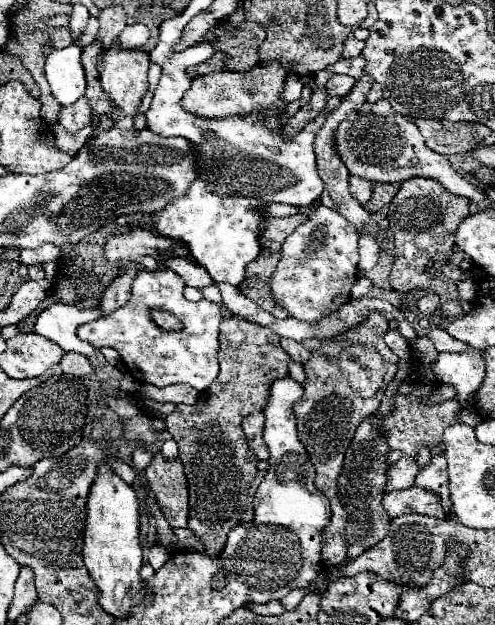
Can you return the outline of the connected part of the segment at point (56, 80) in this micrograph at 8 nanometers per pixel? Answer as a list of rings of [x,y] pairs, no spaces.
[[[44,38],[42,52],[46,52],[46,78],[54,98],[62,106],[74,104],[86,90],[86,74],[80,62],[80,46],[56,48],[50,38]]]

